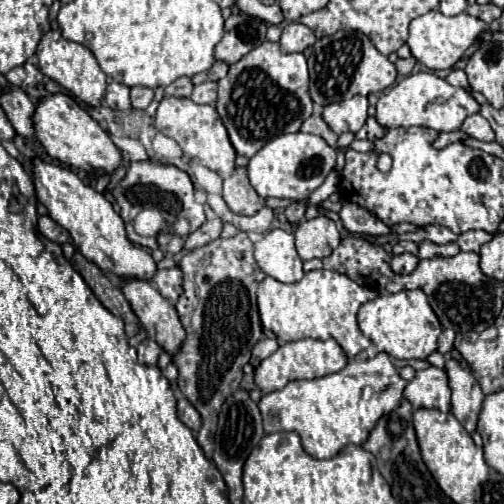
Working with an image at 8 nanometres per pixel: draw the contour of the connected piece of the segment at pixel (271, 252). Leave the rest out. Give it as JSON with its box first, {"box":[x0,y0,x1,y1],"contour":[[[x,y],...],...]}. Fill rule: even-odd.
{"box":[254,229,302,283],"contour":[[[284,229],[268,231],[256,245],[254,257],[260,269],[280,283],[296,283],[302,279],[302,259],[294,247],[294,235]]]}

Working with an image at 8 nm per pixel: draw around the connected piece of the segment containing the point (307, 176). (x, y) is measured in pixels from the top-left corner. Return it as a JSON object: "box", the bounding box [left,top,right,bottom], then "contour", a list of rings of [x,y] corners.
{"box":[246,131,336,201],"contour":[[[298,131],[268,141],[254,157],[250,157],[246,169],[248,169],[250,185],[260,197],[304,201],[310,197],[314,189],[322,185],[322,181],[334,169],[334,165],[336,165],[334,147],[326,145],[326,141],[320,135],[308,135]]]}

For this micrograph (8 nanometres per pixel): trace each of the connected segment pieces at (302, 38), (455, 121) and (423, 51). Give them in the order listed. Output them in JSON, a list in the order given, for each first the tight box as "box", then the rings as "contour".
[{"box":[280,23,316,53],"contour":[[[286,23],[280,37],[280,47],[284,53],[302,53],[306,47],[314,45],[316,37],[310,27],[302,23]]]},{"box":[376,73,480,133],"contour":[[[414,73],[382,93],[376,103],[376,121],[386,129],[422,125],[440,133],[460,129],[462,121],[478,109],[480,105],[462,87],[452,87],[446,79],[440,79],[434,73]]]},{"box":[408,11,490,69],"contour":[[[430,11],[428,15],[420,15],[410,23],[408,47],[412,55],[428,69],[452,69],[462,59],[466,49],[476,41],[476,37],[484,31],[490,31],[490,27],[476,17],[470,17],[468,13],[446,17],[440,11]]]}]

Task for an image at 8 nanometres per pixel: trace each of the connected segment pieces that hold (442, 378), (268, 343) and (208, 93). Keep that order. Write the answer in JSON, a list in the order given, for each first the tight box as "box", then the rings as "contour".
[{"box":[404,367,450,413],"contour":[[[428,367],[416,371],[416,377],[406,385],[404,397],[418,409],[440,409],[444,413],[450,411],[450,387],[444,369]]]},{"box":[250,339,278,367],"contour":[[[262,339],[262,341],[258,341],[258,345],[252,349],[250,365],[258,367],[260,361],[264,361],[266,357],[270,357],[276,349],[278,349],[278,341],[276,339]]]},{"box":[192,81,218,105],"contour":[[[206,81],[206,83],[200,83],[194,87],[192,91],[192,101],[194,103],[202,103],[202,105],[216,105],[216,93],[218,91],[218,85],[214,81]]]}]

